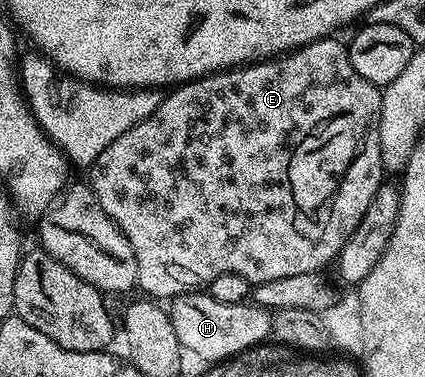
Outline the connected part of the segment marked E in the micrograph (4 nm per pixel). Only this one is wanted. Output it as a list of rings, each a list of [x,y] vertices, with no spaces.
[[[335,36],[324,37],[321,41],[312,41],[309,45],[304,45],[300,49],[294,49],[290,53],[283,54],[275,59],[267,61],[258,61],[251,65],[237,67],[219,73],[209,73],[207,77],[197,77],[194,81],[186,81],[183,85],[175,86],[171,90],[172,93],[161,100],[160,106],[151,113],[146,119],[142,119],[142,123],[138,123],[134,127],[130,127],[130,131],[126,131],[126,135],[118,135],[118,139],[114,139],[114,143],[110,143],[110,147],[106,147],[106,151],[102,151],[102,155],[98,155],[98,159],[90,166],[90,184],[94,195],[98,199],[98,203],[102,203],[102,211],[106,211],[106,215],[110,215],[110,219],[116,222],[124,234],[126,239],[130,239],[130,247],[134,247],[134,259],[138,259],[138,279],[137,286],[142,290],[145,289],[147,296],[152,299],[171,299],[180,297],[184,293],[203,290],[214,279],[218,279],[218,275],[226,275],[233,273],[234,275],[242,275],[242,279],[246,279],[253,286],[262,283],[270,283],[270,279],[286,279],[289,275],[306,275],[307,273],[320,273],[323,265],[328,265],[337,260],[342,251],[342,247],[354,235],[354,231],[358,227],[358,223],[362,223],[362,219],[366,215],[366,211],[370,207],[370,203],[374,199],[374,195],[380,189],[381,185],[386,181],[386,170],[382,159],[380,158],[380,99],[382,96],[381,86],[370,83],[366,79],[362,79],[362,75],[358,75],[358,71],[354,71],[354,67],[348,58],[348,50],[345,42],[336,41]]]

